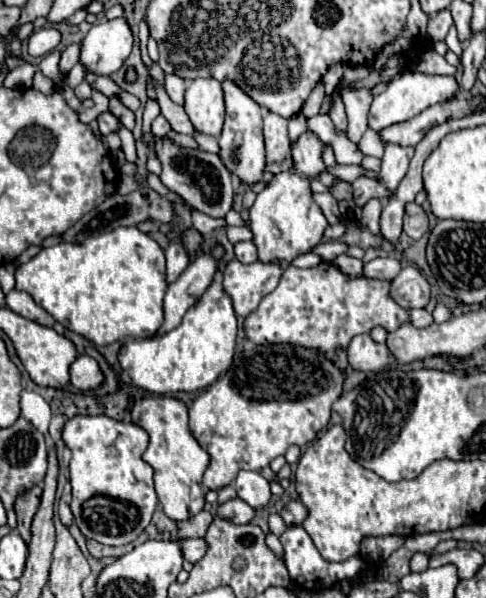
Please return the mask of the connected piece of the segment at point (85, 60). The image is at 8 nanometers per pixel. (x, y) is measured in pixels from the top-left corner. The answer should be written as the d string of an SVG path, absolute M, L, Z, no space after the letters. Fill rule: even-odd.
M113 19L101 21L89 29L81 41L79 63L87 73L113 75L129 57L133 47L133 35L127 21Z

